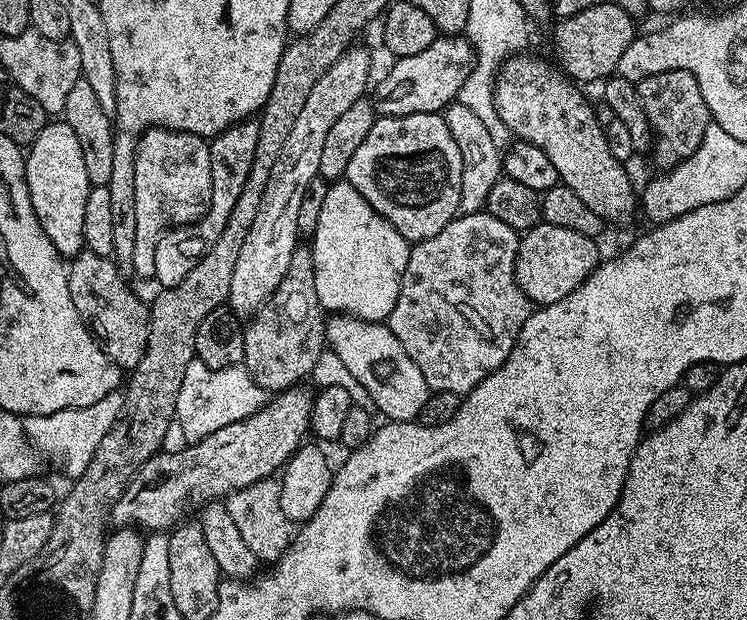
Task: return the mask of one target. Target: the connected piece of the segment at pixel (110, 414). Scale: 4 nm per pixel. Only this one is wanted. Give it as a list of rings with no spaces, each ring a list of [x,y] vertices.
[[[114,391],[106,394],[102,402],[94,402],[94,406],[67,408],[45,416],[25,416],[23,417],[24,432],[37,453],[45,452],[64,467],[64,472],[69,478],[75,478],[84,475],[96,452],[98,441],[116,425],[123,411],[123,395],[119,391]]]

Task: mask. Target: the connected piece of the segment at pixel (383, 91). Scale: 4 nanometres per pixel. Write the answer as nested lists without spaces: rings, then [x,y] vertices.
[[[441,35],[434,42],[430,42],[430,46],[422,50],[422,54],[401,56],[395,63],[376,88],[374,103],[377,117],[423,112],[443,113],[459,97],[462,82],[466,82],[466,78],[475,68],[476,52],[463,35]]]

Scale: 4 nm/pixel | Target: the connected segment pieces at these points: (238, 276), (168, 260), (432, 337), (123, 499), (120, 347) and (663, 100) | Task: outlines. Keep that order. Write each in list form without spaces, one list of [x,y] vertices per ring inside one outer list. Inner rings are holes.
[[[349,47],[340,55],[338,62],[334,62],[334,66],[318,78],[314,90],[310,90],[310,95],[306,97],[302,114],[298,114],[298,119],[294,121],[286,146],[282,146],[278,162],[274,162],[270,182],[266,182],[266,190],[262,194],[262,206],[258,206],[258,218],[254,218],[254,226],[250,226],[250,234],[246,234],[246,242],[242,242],[242,250],[238,253],[238,263],[234,265],[227,307],[237,317],[251,317],[272,297],[274,290],[278,290],[298,246],[298,210],[302,194],[306,194],[306,186],[310,186],[310,182],[320,175],[318,161],[322,158],[326,133],[353,102],[358,102],[367,93],[364,91],[368,88],[372,60],[366,49],[356,47]]]
[[[255,119],[239,120],[234,126],[222,130],[211,137],[210,178],[212,179],[212,197],[210,206],[201,220],[193,224],[184,224],[181,228],[169,228],[161,236],[154,250],[154,280],[160,288],[173,288],[194,270],[194,266],[214,246],[218,234],[226,227],[226,218],[230,218],[230,210],[234,210],[234,202],[238,202],[238,194],[242,194],[242,186],[246,186],[246,178],[250,178],[250,170],[254,166],[254,149],[258,146],[259,123]]]
[[[481,210],[457,215],[443,230],[434,234],[434,238],[417,240],[411,245],[411,249],[412,253],[406,262],[406,270],[402,274],[398,298],[394,302],[394,310],[388,315],[386,323],[394,334],[394,338],[398,338],[398,342],[402,342],[402,350],[406,350],[406,354],[410,354],[410,358],[418,366],[418,370],[422,370],[422,378],[426,378],[432,392],[449,392],[463,398],[469,392],[474,391],[494,370],[501,368],[506,362],[506,358],[510,358],[510,350],[514,350],[514,342],[518,338],[522,326],[526,326],[526,318],[530,318],[530,314],[534,310],[532,301],[528,299],[522,286],[518,286],[516,281],[516,252],[520,249],[520,236],[510,226],[506,226],[506,222],[498,222],[498,218],[494,218],[486,210]]]
[[[293,386],[283,392],[275,393],[260,408],[242,422],[230,422],[230,426],[222,426],[222,430],[214,430],[206,438],[193,441],[180,450],[168,452],[164,450],[153,455],[132,476],[126,490],[113,504],[110,510],[111,521],[118,526],[131,526],[147,531],[167,531],[179,520],[190,502],[205,504],[214,502],[231,492],[244,489],[254,482],[269,479],[287,463],[289,457],[303,445],[310,432],[312,422],[312,396],[299,392],[299,387]]]
[[[85,250],[71,257],[67,270],[70,298],[102,351],[121,370],[136,368],[148,341],[149,305],[128,289],[115,259]]]
[[[666,70],[662,74],[650,74],[636,85],[636,93],[642,102],[642,110],[646,110],[648,124],[652,127],[654,147],[650,156],[656,159],[657,169],[667,170],[690,158],[694,150],[698,150],[708,125],[713,123],[706,98],[702,98],[702,90],[698,90],[694,74],[687,70]]]

